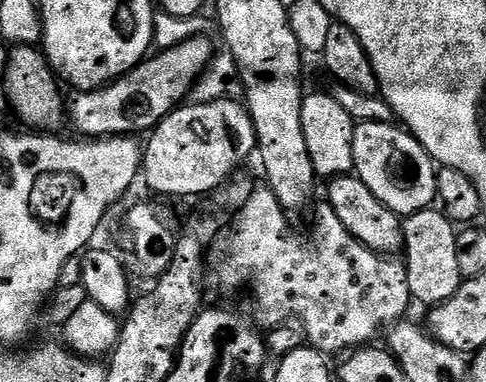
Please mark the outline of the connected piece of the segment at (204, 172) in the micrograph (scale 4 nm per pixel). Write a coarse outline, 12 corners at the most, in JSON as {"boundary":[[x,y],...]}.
{"boundary":[[185,104],[142,153],[154,192],[219,190],[256,150],[247,106]]}

